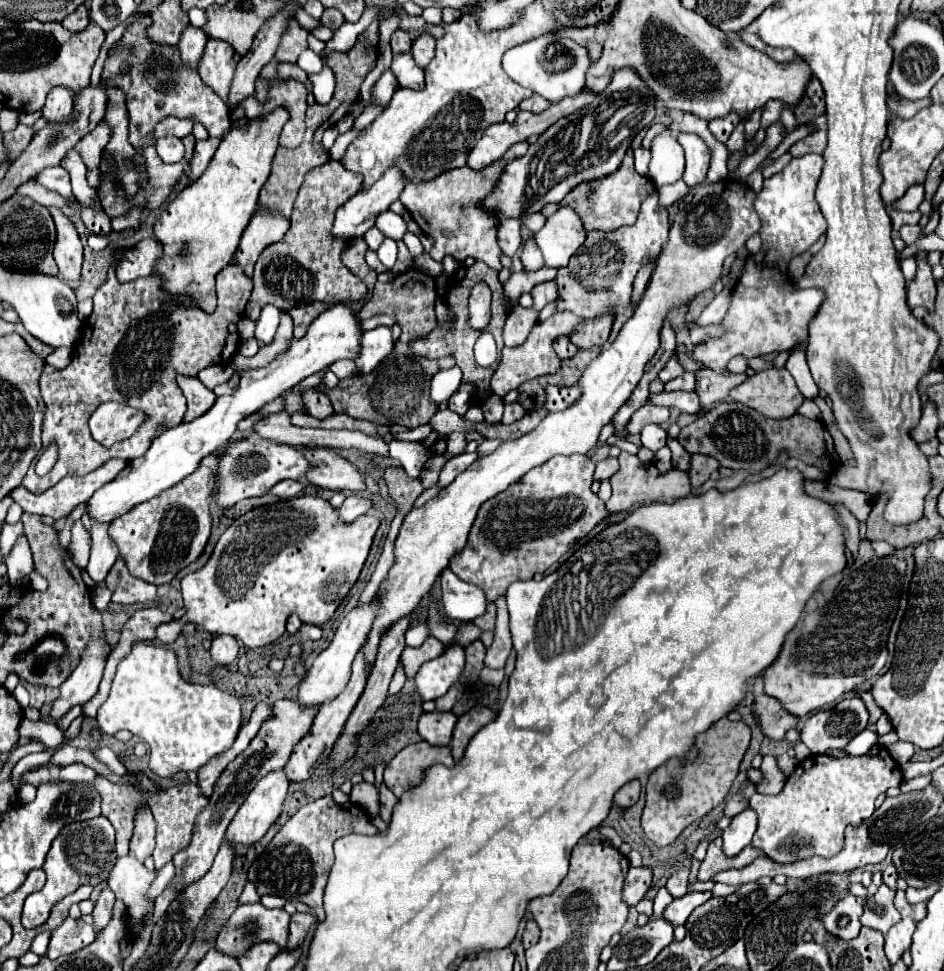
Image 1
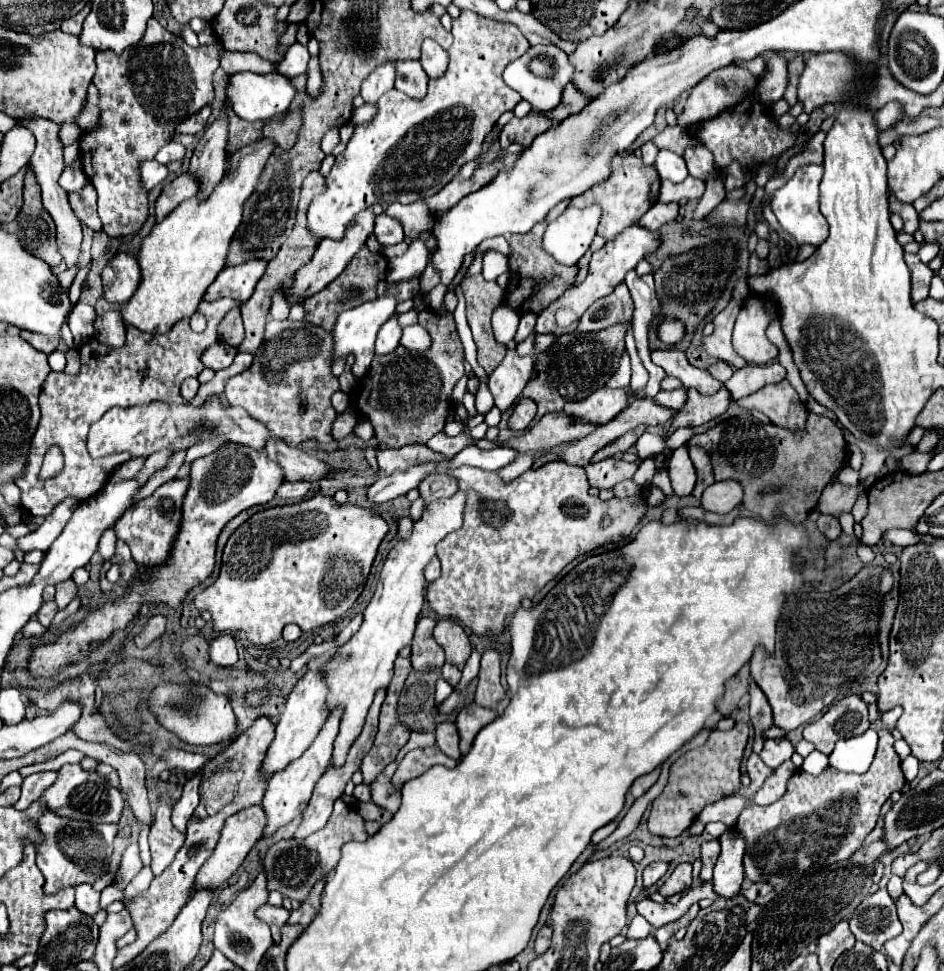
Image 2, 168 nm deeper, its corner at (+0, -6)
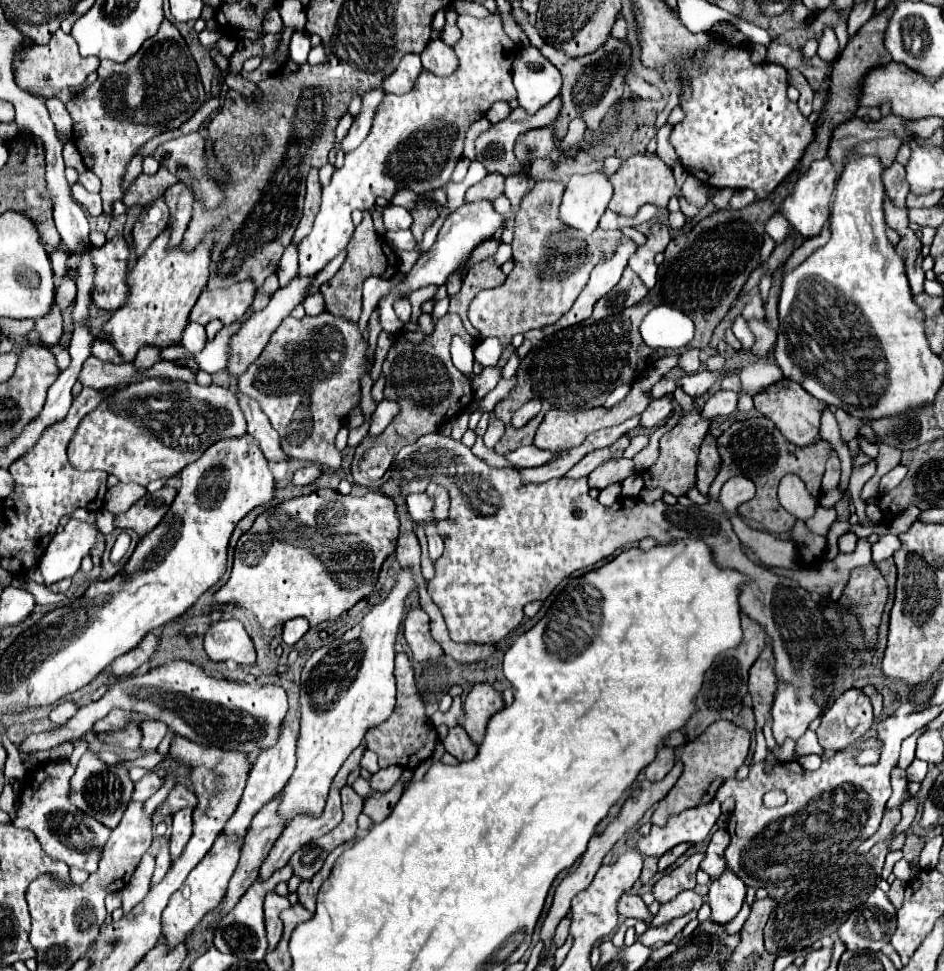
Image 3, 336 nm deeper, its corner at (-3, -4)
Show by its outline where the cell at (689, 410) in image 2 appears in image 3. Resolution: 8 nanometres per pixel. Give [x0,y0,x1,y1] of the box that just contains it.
[645,389,711,497]

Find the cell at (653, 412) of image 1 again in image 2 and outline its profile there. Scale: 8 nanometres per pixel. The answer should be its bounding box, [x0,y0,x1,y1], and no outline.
[590,425,644,463]

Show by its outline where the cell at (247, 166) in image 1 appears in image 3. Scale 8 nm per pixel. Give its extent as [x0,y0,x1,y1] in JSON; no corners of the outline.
[103,227,213,361]

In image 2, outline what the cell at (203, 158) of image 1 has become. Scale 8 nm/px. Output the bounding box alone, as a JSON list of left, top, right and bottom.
[154,175,196,223]

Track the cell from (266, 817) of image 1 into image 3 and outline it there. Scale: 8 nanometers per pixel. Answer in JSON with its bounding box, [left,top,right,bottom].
[163,833,243,947]

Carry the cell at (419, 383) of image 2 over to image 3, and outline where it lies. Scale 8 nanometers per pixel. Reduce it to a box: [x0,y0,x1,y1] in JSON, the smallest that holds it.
[381,313,473,449]

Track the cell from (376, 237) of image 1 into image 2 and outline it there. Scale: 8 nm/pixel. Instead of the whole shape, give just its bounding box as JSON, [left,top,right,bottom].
[374,213,404,245]

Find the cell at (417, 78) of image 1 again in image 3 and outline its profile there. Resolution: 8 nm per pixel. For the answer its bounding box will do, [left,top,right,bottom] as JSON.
[383,53,423,95]

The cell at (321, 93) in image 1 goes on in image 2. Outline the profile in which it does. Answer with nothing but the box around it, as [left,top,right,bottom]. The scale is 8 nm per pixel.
[226,71,296,121]

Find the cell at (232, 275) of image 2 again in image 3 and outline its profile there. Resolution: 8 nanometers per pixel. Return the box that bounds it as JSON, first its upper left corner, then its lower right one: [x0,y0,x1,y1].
[189,281,257,325]

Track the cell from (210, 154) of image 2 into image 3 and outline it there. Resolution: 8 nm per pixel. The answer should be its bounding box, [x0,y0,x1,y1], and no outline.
[165,183,195,247]

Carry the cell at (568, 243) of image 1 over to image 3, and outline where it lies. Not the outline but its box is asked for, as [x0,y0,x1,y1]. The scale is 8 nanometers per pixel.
[559,173,613,235]

